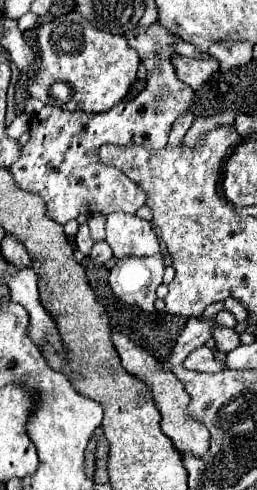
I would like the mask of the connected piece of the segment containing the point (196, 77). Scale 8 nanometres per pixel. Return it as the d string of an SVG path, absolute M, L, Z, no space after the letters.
M174 55L172 63L176 67L176 75L180 81L190 85L192 89L200 89L208 77L218 71L218 61L214 57L210 59L188 59L182 55Z

